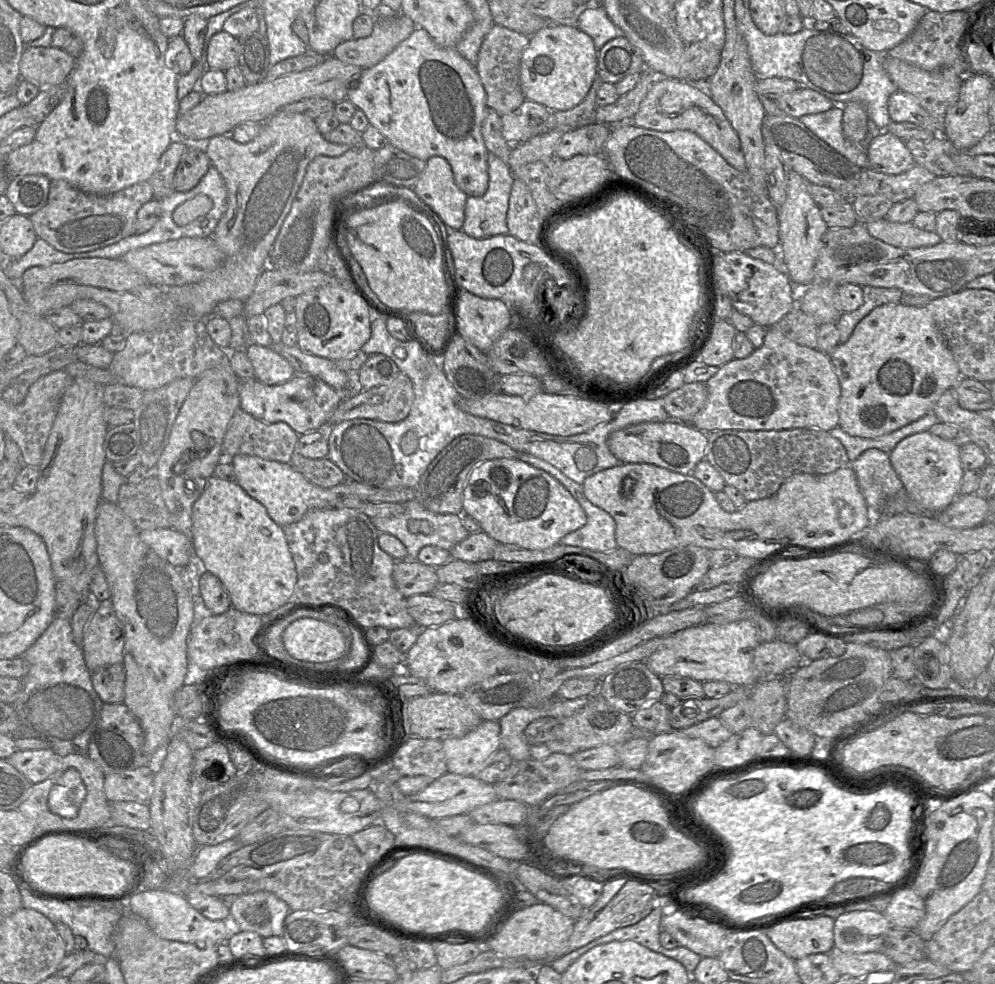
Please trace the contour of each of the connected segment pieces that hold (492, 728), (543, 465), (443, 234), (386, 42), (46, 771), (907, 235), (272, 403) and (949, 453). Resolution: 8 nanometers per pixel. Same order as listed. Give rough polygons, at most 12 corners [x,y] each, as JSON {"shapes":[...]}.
{"shapes":[[[499,721],[442,743],[447,771],[474,776],[500,748]],[[517,459],[553,476],[586,513],[586,524],[559,543],[596,552],[618,547],[614,518],[586,498],[581,484],[545,460]],[[375,181],[363,190],[376,204],[400,200],[424,214],[442,244],[445,267],[454,271],[446,225],[412,188]],[[402,13],[376,18],[370,36],[332,57],[362,69],[388,56],[415,29]],[[16,750],[6,760],[32,784],[59,769],[53,750]],[[882,218],[864,224],[871,236],[899,248],[942,241],[912,222]],[[310,376],[239,379],[239,408],[299,436],[324,429],[354,389]],[[929,431],[889,453],[908,496],[941,512],[959,496],[960,447]]]}

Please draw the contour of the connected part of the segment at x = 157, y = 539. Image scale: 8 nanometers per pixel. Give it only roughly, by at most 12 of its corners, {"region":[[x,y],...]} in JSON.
{"region":[[171,528],[140,530],[140,538],[175,567],[191,562],[192,541]]}

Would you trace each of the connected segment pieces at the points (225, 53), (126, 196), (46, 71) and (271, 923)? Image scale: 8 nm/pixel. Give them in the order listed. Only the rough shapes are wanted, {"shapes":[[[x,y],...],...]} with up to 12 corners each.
{"shapes":[[[220,31],[208,41],[206,69],[238,65],[236,37]],[[51,180],[30,220],[64,253],[135,234],[149,181],[107,196]],[[25,46],[20,76],[63,84],[76,59],[62,48]],[[239,895],[229,907],[231,936],[282,936],[292,911],[277,895]]]}

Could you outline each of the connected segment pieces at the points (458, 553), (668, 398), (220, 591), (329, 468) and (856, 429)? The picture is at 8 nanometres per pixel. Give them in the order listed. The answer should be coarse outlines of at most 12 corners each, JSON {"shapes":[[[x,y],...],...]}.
{"shapes":[[[482,531],[449,552],[452,559],[478,563],[492,559],[499,542]],[[684,383],[663,397],[675,422],[691,423],[705,406],[706,383]],[[207,571],[199,577],[199,602],[213,615],[232,607],[223,583]],[[293,452],[290,464],[322,488],[347,478],[327,457],[311,459]],[[926,305],[876,307],[826,354],[838,427],[877,438],[962,378]]]}

